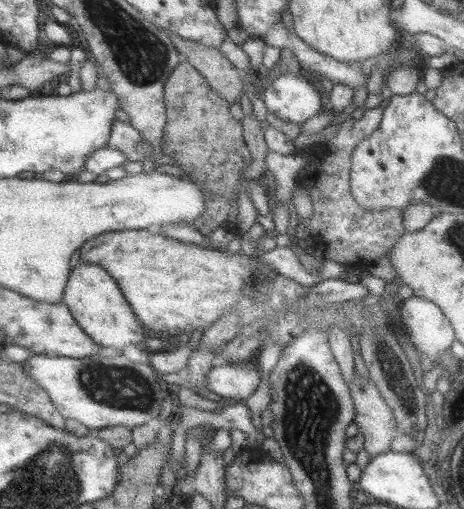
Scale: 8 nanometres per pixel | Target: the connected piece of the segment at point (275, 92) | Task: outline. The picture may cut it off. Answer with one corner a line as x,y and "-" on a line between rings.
294,73
280,74
260,97
267,113
295,124
315,116
322,107
319,91

